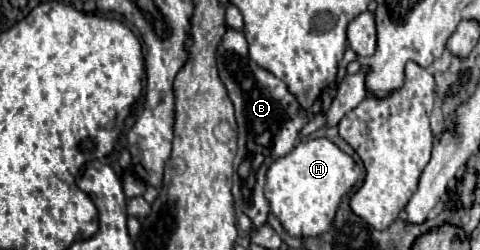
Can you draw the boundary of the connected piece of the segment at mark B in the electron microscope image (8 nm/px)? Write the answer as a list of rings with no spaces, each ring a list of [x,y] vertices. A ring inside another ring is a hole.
[[[226,26],[226,32],[216,48],[216,64],[220,80],[228,88],[228,96],[236,110],[238,120],[238,154],[234,158],[234,176],[232,176],[232,196],[244,214],[254,222],[254,228],[266,222],[270,212],[268,200],[264,198],[264,182],[268,166],[276,158],[288,154],[298,140],[298,132],[306,124],[306,116],[300,112],[298,100],[288,92],[286,84],[272,76],[268,70],[262,70],[256,62],[248,60],[248,42],[240,30]]]

